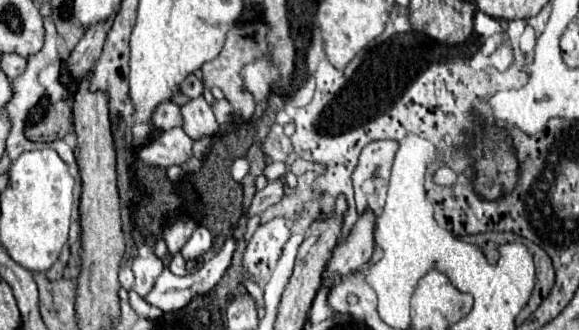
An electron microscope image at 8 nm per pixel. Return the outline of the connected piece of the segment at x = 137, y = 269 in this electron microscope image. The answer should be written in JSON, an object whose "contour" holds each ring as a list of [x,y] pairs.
{"contour":[[[144,251],[132,261],[132,271],[134,271],[134,291],[140,297],[146,297],[156,283],[156,277],[162,273],[164,265],[162,261],[154,255],[154,251]]]}

